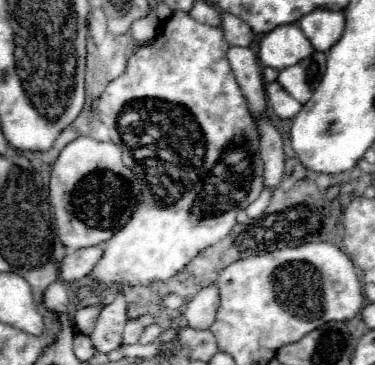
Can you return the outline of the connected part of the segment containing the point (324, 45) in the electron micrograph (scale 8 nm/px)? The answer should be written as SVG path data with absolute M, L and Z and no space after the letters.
M318 8L302 16L298 24L308 40L312 40L312 46L320 52L326 52L332 48L332 44L336 44L336 40L340 40L344 32L344 12Z

